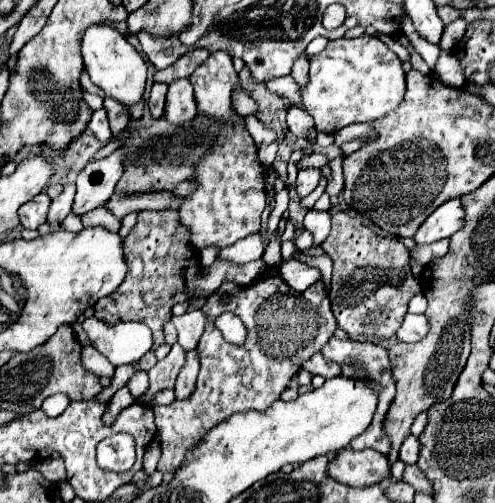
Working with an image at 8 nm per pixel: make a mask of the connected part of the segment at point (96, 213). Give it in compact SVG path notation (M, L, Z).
M94 208L92 212L86 212L84 216L82 216L82 224L88 228L88 226L104 226L104 228L108 228L110 232L118 232L120 230L120 226L122 226L122 222L110 212L110 210L106 210L106 208Z

